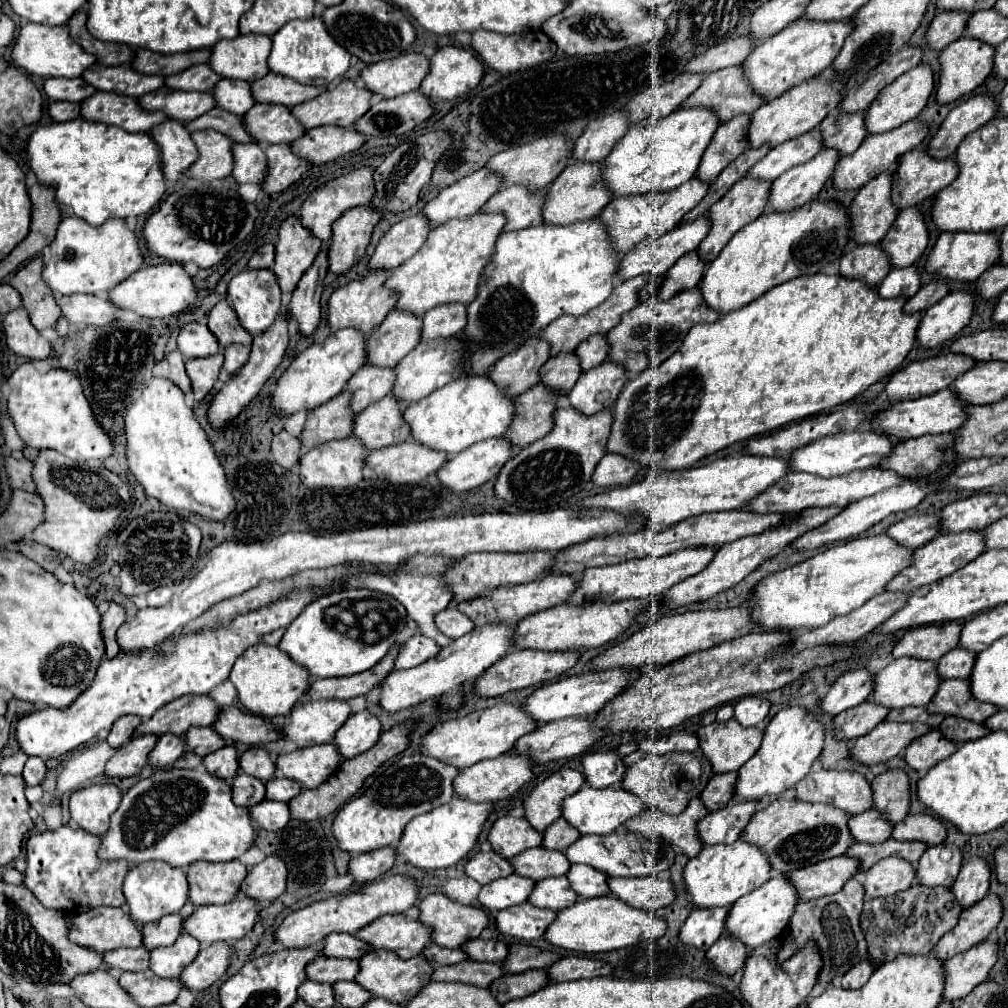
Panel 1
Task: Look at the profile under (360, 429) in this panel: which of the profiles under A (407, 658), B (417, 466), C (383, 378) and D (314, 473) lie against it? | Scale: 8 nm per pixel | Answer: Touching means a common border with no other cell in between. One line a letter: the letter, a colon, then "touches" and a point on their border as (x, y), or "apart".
A: apart
B: touches (390, 444)
C: touches (374, 402)
D: touches (361, 442)

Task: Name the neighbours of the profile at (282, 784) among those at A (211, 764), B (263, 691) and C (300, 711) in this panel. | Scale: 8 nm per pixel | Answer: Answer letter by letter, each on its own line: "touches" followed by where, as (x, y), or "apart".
A: apart
B: apart
C: apart

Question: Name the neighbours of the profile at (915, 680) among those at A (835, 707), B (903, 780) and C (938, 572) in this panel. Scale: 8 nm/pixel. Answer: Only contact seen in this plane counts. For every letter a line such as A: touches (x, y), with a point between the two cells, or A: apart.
A: touches (873, 686)
B: apart
C: apart

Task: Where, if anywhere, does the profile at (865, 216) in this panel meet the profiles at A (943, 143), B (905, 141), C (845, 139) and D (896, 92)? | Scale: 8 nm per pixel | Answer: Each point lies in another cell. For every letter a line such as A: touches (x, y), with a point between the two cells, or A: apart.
A: apart
B: touches (875, 177)
C: apart
D: apart

